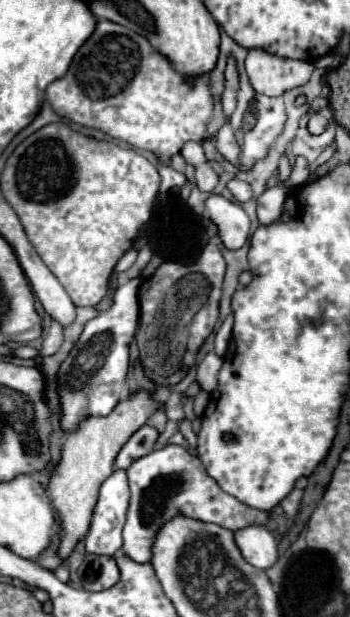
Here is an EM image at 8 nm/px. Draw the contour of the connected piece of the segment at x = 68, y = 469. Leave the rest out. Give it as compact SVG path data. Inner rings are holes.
M138 391L134 395L128 395L126 401L118 403L110 415L84 419L78 425L78 429L72 431L70 437L66 439L60 461L54 467L48 489L46 489L52 501L52 509L60 521L60 531L62 531L60 547L58 547L60 559L68 559L76 543L88 533L98 489L102 481L112 475L116 453L146 423L146 419L152 415L154 409L156 409L156 401L146 391Z

